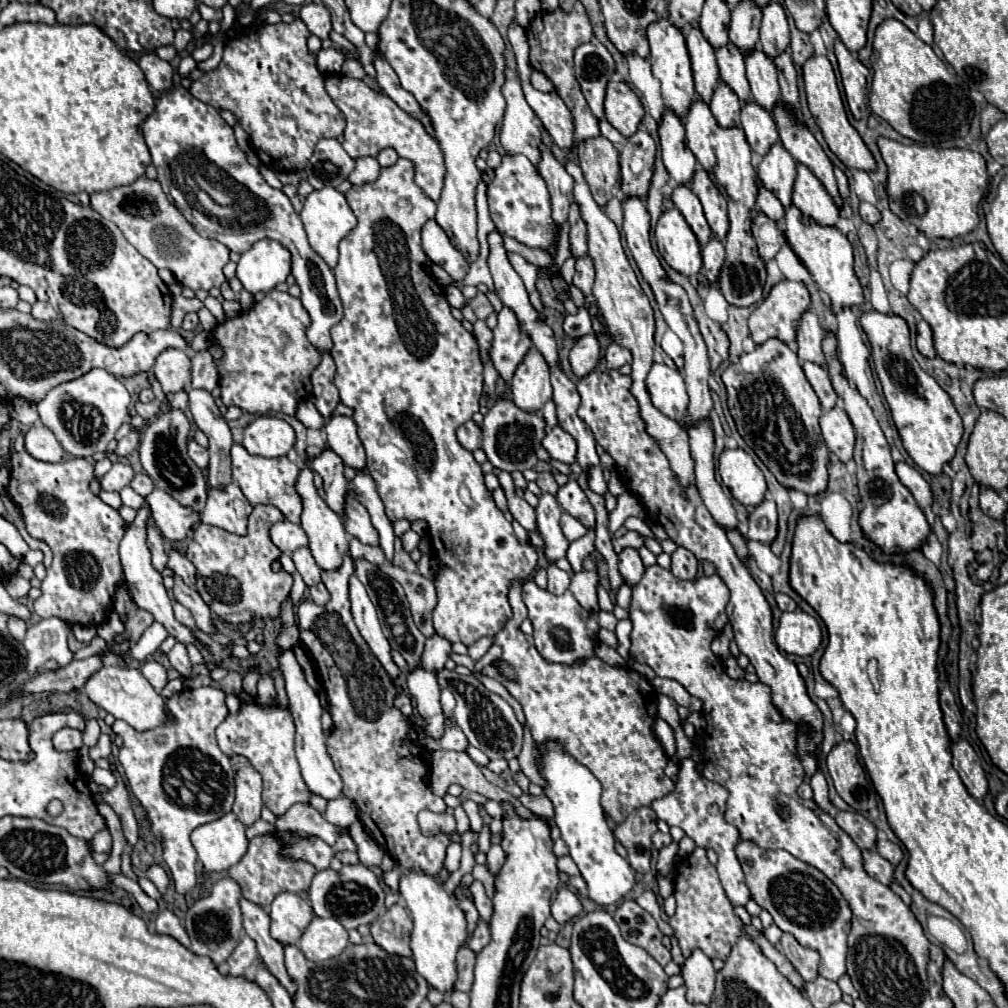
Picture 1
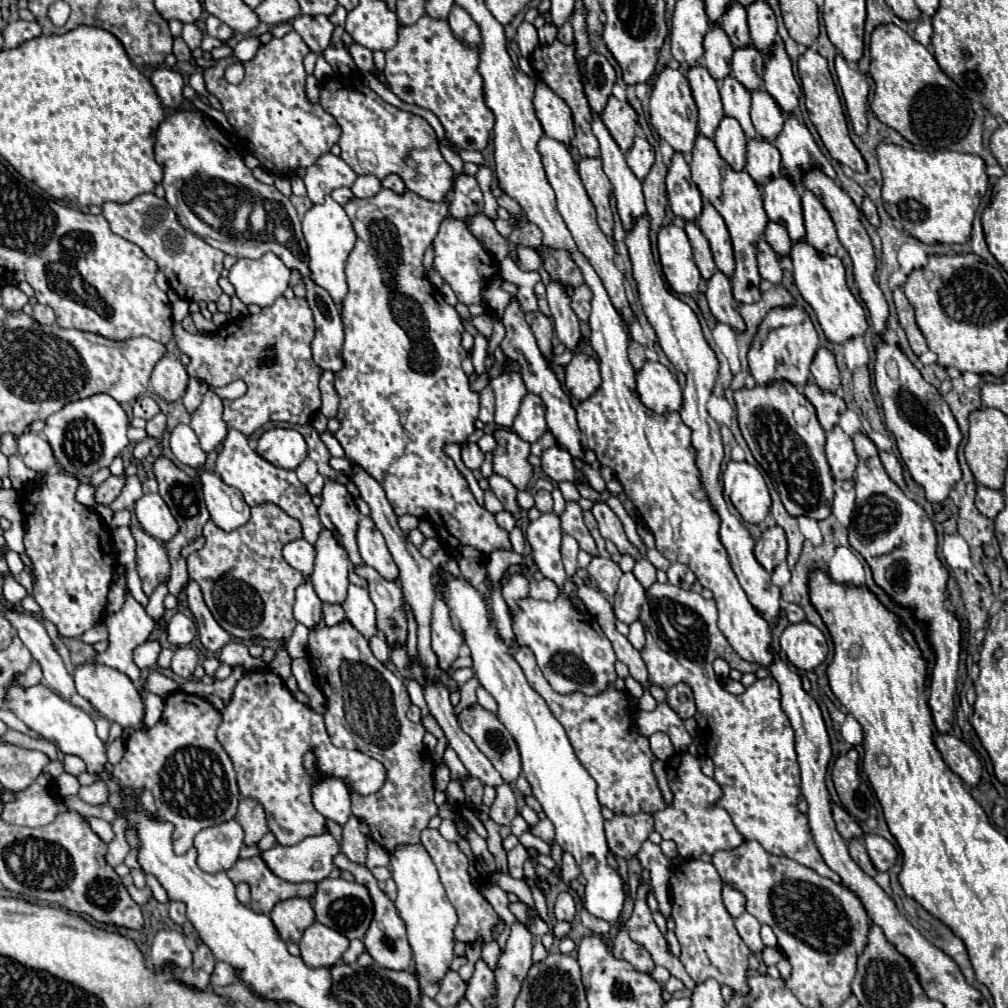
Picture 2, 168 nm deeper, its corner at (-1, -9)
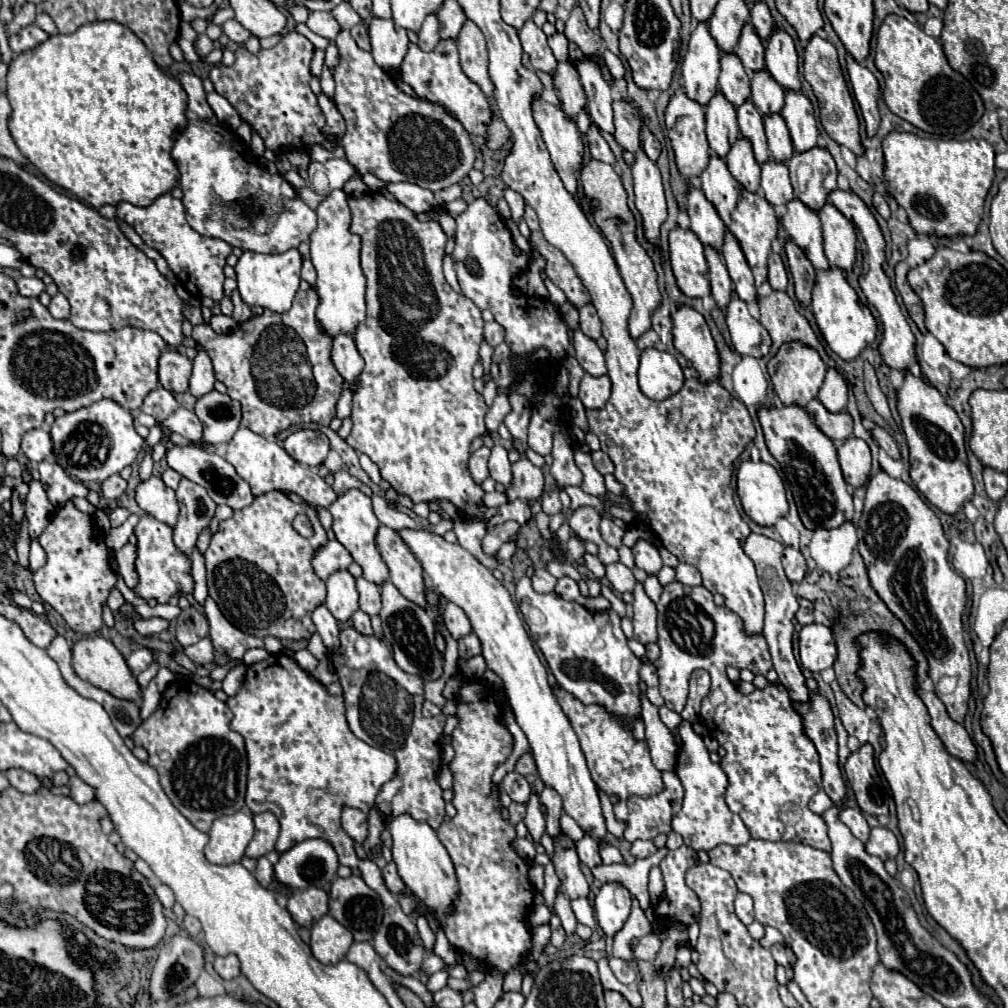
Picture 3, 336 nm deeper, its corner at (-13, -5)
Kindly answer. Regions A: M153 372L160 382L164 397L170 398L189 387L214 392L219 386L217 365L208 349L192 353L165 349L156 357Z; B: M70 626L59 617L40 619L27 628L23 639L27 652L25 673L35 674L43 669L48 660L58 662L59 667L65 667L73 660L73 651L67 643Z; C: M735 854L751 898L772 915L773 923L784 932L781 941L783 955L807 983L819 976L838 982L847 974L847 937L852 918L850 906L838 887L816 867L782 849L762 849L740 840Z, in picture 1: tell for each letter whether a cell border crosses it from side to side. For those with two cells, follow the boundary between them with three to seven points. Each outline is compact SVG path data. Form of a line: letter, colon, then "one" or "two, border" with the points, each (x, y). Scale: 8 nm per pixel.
A: two, border (191, 353), (190, 382), (188, 384), (190, 386)
B: one
C: two, border (784, 933), (790, 933), (802, 945), (809, 946), (818, 953), (819, 975)

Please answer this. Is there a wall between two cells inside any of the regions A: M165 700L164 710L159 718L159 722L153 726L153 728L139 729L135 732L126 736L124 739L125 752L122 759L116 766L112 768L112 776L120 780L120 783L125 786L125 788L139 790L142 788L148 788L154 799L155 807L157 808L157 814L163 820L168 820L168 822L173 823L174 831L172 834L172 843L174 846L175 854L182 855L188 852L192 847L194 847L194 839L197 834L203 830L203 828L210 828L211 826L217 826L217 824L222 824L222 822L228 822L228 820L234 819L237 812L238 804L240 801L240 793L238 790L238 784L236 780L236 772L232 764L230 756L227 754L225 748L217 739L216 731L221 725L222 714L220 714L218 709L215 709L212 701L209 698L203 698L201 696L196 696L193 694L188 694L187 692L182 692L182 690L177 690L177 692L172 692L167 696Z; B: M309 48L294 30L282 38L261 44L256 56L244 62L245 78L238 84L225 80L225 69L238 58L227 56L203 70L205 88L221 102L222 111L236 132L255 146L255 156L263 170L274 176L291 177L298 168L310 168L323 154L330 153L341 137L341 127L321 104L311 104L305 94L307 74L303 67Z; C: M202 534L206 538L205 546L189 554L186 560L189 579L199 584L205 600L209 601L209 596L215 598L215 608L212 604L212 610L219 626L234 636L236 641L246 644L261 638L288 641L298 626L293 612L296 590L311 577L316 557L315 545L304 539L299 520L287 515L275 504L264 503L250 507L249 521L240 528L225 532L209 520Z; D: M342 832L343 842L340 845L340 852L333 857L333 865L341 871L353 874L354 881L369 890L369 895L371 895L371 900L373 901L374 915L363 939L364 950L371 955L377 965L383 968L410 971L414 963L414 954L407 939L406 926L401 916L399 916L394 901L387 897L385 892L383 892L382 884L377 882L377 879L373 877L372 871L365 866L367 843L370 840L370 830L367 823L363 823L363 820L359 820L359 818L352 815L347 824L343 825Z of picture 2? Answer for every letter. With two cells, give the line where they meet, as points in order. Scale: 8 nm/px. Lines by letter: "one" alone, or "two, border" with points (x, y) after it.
A: one
B: one
C: two, border (303, 539), (289, 541), (283, 546), (281, 553), (287, 562), (307, 577)
D: two, border (340, 851), (353, 861), (364, 864)

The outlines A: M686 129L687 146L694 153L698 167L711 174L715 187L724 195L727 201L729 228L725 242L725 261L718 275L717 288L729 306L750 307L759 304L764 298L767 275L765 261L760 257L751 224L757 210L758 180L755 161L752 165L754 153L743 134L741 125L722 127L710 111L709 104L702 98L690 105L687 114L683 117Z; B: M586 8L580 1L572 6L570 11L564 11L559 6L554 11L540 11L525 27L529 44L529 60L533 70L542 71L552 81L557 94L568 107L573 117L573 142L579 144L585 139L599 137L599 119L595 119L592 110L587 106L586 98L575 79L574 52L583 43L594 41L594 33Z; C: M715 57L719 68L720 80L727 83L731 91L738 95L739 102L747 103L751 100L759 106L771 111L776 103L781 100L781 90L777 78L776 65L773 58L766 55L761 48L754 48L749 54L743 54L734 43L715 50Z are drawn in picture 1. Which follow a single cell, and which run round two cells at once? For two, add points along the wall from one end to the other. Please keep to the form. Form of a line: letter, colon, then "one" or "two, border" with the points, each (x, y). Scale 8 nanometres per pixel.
A: one
B: one
C: two, border (745, 54), (744, 72), (753, 99)

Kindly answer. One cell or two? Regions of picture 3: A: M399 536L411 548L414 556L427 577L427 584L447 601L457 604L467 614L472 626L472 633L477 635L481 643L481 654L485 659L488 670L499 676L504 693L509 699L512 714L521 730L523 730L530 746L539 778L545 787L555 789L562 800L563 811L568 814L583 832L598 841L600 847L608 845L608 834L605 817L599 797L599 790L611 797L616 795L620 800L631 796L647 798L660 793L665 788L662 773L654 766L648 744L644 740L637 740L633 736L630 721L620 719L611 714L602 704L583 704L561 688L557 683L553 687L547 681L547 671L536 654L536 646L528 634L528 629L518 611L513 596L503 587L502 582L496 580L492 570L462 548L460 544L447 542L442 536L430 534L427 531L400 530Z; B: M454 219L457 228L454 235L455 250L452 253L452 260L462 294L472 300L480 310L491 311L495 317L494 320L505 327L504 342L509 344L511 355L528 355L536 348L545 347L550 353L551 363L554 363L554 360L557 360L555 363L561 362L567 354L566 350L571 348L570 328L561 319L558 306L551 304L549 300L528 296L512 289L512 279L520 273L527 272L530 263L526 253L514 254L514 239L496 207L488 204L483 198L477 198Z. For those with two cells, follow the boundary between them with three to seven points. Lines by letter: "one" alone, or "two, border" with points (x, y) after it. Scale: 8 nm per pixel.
A: two, border (552, 687), (554, 698), (576, 734), (590, 776), (598, 790)
B: one

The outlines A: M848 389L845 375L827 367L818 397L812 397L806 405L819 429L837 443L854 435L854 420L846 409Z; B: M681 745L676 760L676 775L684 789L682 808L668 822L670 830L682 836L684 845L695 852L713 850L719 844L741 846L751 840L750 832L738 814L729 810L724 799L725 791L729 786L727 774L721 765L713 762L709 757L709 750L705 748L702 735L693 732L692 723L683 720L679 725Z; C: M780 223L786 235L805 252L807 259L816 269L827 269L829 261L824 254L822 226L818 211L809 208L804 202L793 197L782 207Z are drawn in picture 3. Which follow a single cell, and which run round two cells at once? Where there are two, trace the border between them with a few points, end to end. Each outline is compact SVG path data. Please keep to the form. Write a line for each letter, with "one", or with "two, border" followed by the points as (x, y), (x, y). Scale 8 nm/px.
A: two, border (818, 396), (818, 399), (831, 411), (845, 409)
B: one
C: one

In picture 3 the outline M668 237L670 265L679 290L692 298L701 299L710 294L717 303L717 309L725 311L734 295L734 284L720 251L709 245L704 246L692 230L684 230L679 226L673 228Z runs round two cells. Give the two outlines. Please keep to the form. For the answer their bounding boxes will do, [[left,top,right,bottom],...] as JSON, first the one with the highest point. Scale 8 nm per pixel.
[[668,226,709,298],[704,245,734,311]]

